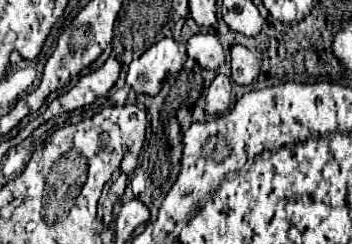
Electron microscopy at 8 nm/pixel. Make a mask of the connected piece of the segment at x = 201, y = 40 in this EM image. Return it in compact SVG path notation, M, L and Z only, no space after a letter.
M193 35L187 41L187 55L195 59L203 69L217 69L225 61L225 53L215 35Z

